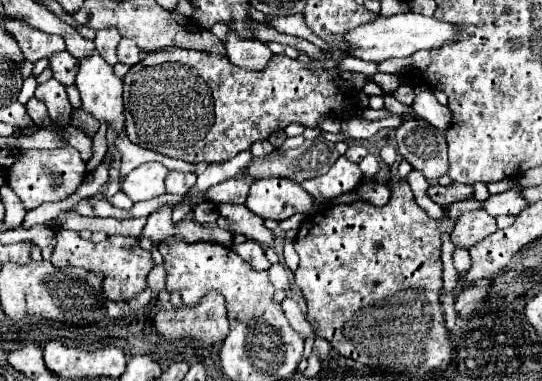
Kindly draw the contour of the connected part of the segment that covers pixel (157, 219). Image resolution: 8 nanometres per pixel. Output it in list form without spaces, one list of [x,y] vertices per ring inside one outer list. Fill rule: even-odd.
[[[162,208],[156,214],[148,216],[148,222],[142,230],[142,238],[152,240],[154,244],[170,238],[174,234],[174,224],[172,224],[170,214],[172,214],[172,208]]]

